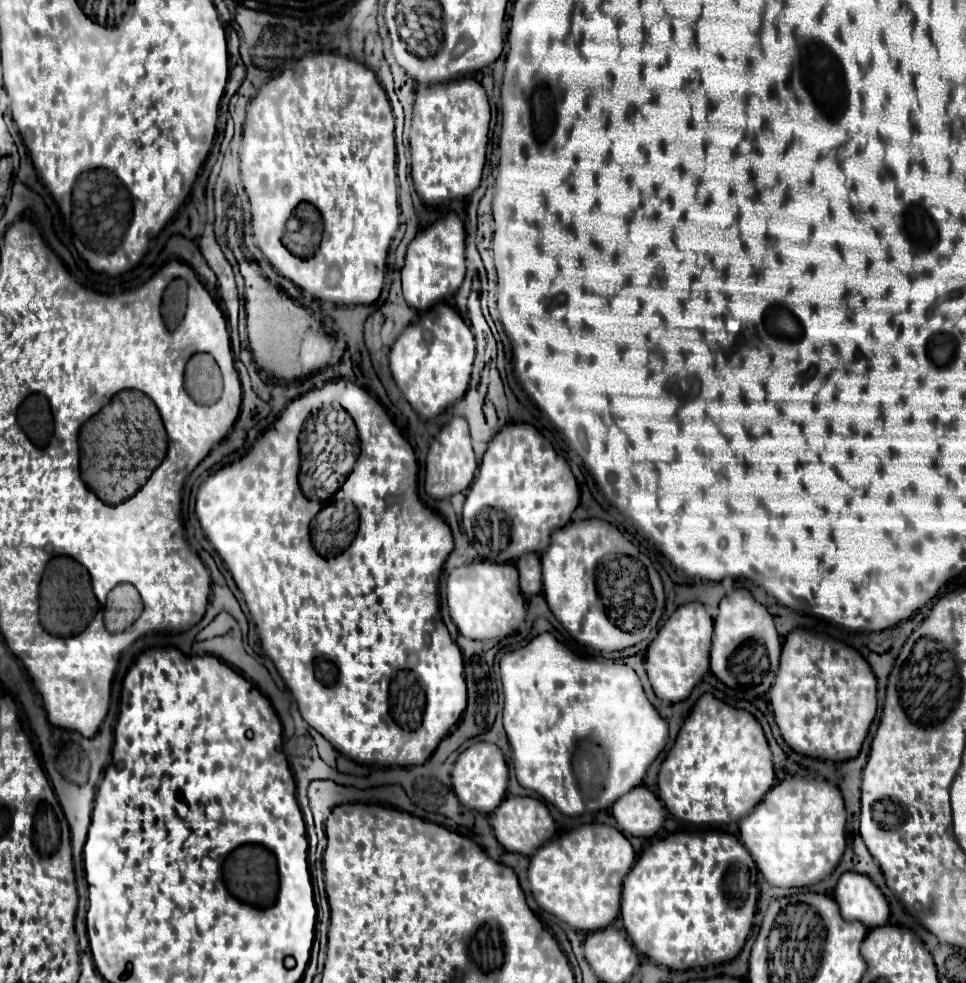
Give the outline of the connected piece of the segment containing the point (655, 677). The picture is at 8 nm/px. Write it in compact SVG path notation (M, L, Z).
M689 602L679 606L671 618L657 632L655 640L647 648L645 670L657 698L667 702L681 702L689 698L695 684L709 670L709 650L713 636L713 618L707 614L701 602Z

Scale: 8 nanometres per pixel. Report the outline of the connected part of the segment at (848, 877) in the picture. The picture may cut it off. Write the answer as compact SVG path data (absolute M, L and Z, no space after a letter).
M845 872L839 878L833 894L845 920L859 920L869 930L887 924L889 904L869 876Z

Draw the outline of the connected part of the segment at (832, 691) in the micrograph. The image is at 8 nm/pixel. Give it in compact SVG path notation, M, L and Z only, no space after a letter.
M795 628L789 632L781 652L781 666L777 670L773 688L768 692L768 702L775 714L775 722L783 740L799 754L821 760L849 760L861 750L863 738L877 712L877 680L867 660L849 644L833 638L821 638L819 634Z

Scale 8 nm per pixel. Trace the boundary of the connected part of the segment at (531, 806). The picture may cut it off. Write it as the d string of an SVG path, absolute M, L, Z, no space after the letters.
M507 796L491 814L491 826L497 840L507 852L519 852L523 856L533 856L533 852L555 834L555 822L547 806L541 800L527 796Z

